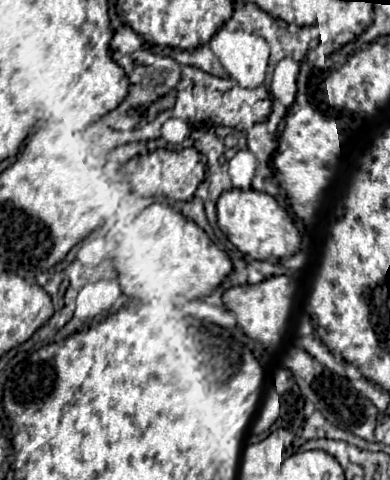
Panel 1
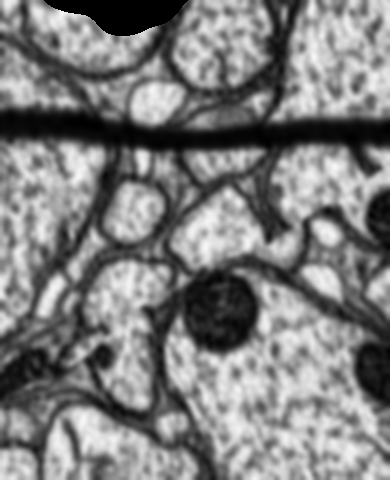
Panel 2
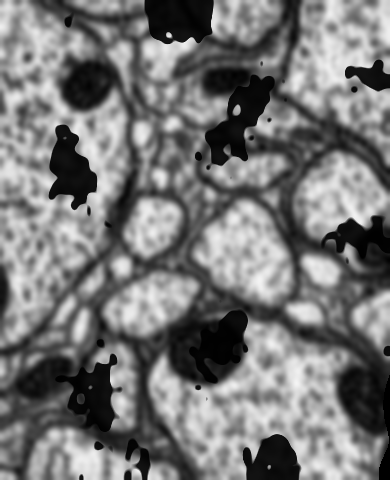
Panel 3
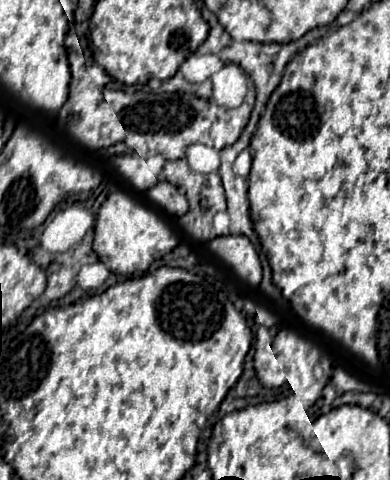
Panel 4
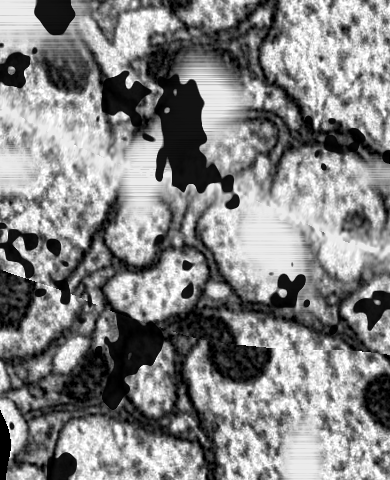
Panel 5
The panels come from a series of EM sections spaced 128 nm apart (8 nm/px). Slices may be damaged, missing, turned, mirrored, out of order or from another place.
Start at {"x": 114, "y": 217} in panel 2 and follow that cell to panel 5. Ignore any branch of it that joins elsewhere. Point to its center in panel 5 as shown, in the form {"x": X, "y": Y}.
{"x": 135, "y": 236}

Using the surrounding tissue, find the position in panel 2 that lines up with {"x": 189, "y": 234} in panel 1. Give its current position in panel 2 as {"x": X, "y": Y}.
{"x": 196, "y": 221}

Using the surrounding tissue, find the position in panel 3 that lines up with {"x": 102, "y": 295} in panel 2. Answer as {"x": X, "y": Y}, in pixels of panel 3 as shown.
{"x": 122, "y": 307}

